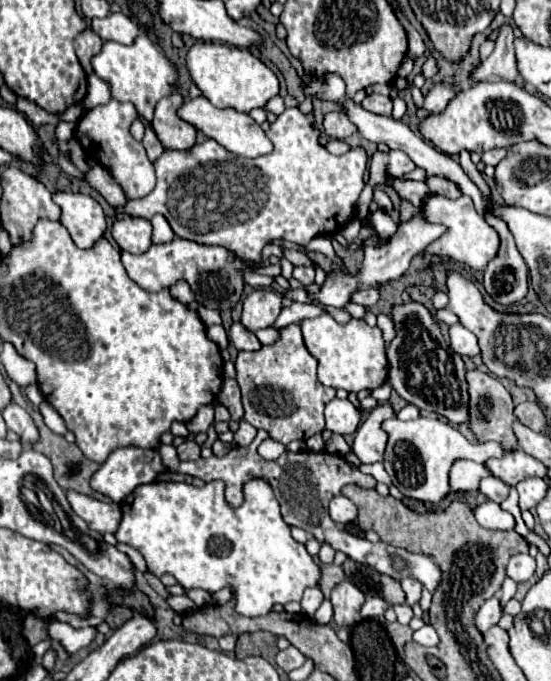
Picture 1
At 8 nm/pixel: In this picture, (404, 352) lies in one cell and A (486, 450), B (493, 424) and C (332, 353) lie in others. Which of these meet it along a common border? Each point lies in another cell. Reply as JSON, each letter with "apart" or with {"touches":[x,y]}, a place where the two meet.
{"A":{"touches":[445,420]},"B":{"touches":[469,397]},"C":{"touches":[388,362]}}

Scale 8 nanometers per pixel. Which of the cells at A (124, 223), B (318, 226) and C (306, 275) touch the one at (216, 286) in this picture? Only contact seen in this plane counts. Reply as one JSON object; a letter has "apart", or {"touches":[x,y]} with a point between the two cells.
{"A":{"touches":[134,253]},"B":{"touches":[214,246]},"C":"apart"}

